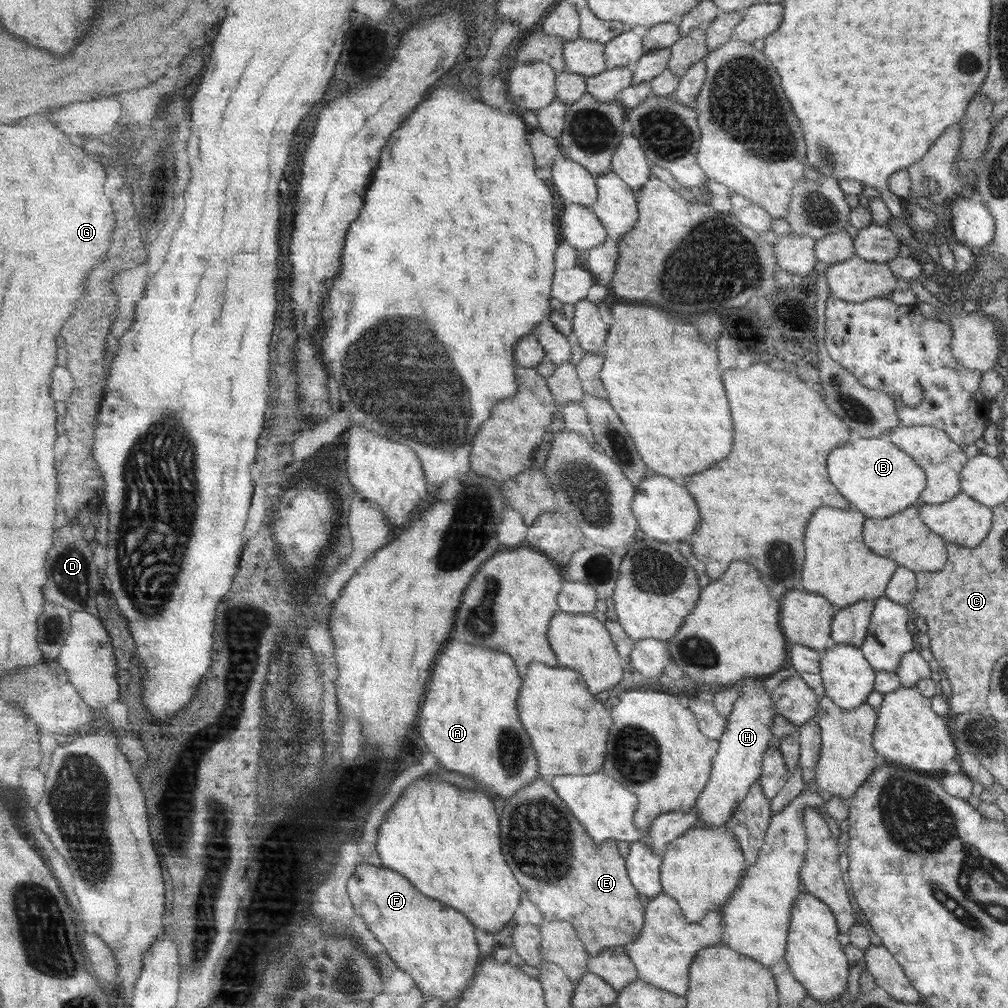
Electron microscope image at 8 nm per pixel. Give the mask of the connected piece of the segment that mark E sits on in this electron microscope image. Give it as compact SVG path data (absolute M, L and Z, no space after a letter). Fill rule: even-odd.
M540 778L530 788L524 788L504 808L502 840L506 848L506 860L510 860L514 874L518 876L518 880L522 880L528 898L540 906L548 921L567 920L575 924L589 954L600 956L609 948L625 947L641 938L647 921L647 906L640 902L641 892L633 883L627 859L620 854L618 842L609 839L598 844L580 822L572 814L568 804L558 796L556 788ZM564 834L568 834L568 842L558 842Z

